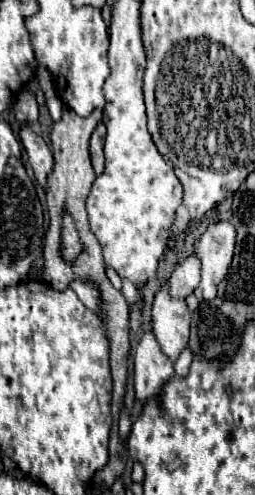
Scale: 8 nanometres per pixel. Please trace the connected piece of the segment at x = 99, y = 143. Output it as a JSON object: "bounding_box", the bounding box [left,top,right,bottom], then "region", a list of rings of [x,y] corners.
{"bounding_box":[89,122,105,174],"region":[[[99,122],[97,128],[93,130],[93,136],[91,136],[91,142],[89,142],[89,154],[91,154],[91,164],[93,164],[93,170],[95,174],[101,174],[105,167],[104,147],[105,142],[105,124]]]}

